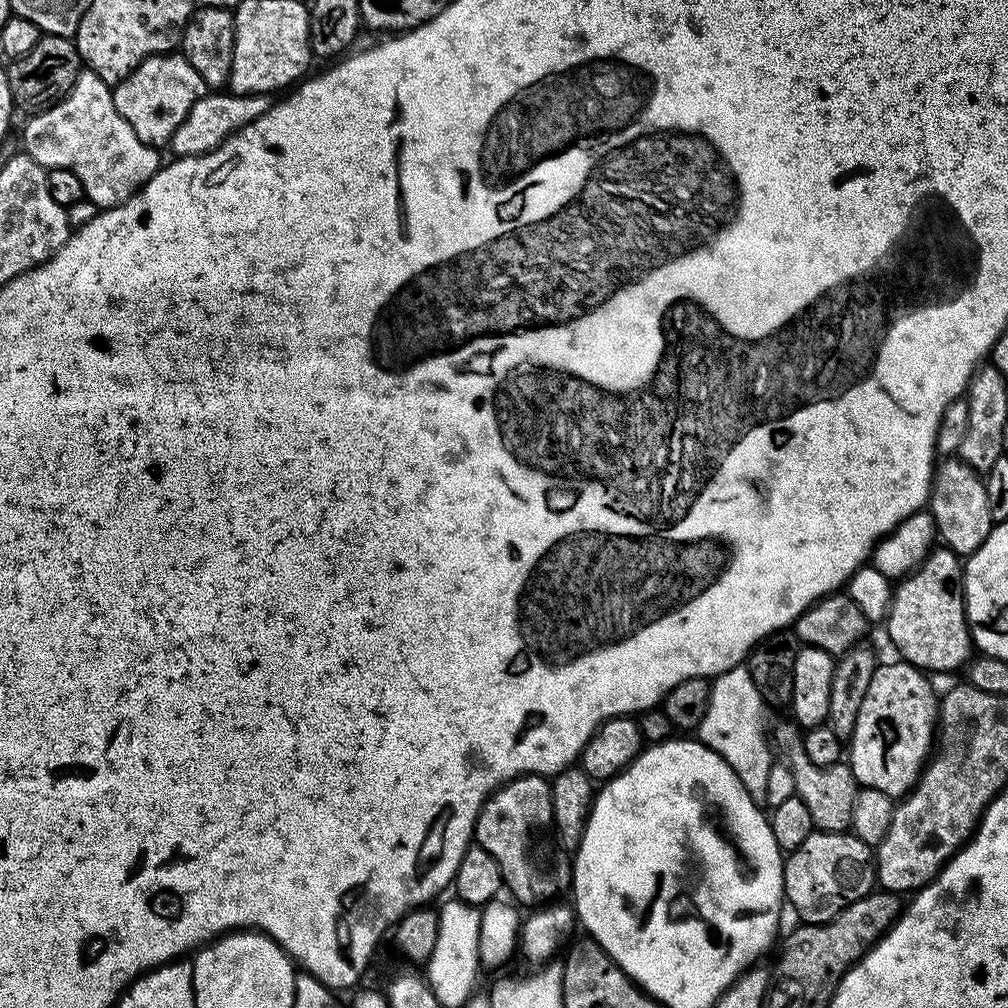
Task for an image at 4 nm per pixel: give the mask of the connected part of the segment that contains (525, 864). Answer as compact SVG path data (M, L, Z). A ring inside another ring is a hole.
M529 774L508 781L485 800L476 815L473 837L497 862L505 889L530 904L554 895L560 888L557 874L548 863L538 859L552 831L551 783L543 776Z

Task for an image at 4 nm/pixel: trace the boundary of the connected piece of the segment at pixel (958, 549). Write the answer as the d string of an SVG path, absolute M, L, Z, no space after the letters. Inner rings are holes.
M948 458L943 463L941 461L936 468L932 491L929 493L928 508L934 518L939 539L955 554L959 556L969 556L976 552L978 546L982 544L992 532L994 527L993 509L990 509L986 501L986 490L981 475L972 468L966 466L958 458Z

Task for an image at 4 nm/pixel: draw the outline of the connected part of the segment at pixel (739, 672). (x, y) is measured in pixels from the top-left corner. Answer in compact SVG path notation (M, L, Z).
M747 667L731 668L711 681L708 705L698 729L700 743L714 750L731 766L750 798L759 804L767 798L769 775L774 763L773 745L769 735L767 738L764 734L764 708L764 695L758 686L754 686L754 678L750 678Z

